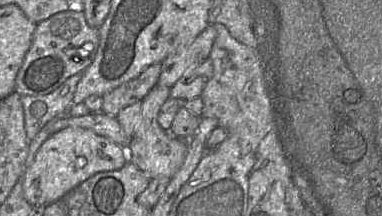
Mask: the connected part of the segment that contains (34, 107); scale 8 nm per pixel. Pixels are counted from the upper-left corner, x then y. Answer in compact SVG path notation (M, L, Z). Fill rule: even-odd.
M79 72L69 77L61 86L43 96L22 96L24 127L31 142L39 131L50 121L65 115L71 104L76 87L83 77Z

